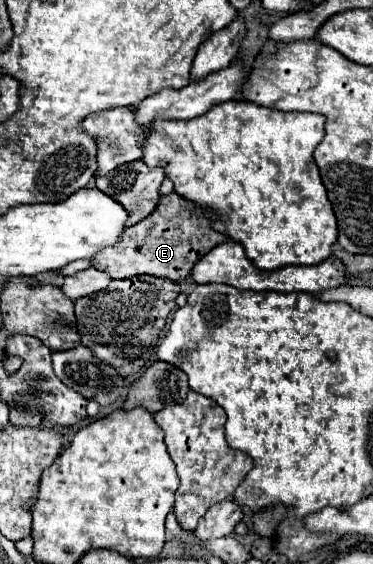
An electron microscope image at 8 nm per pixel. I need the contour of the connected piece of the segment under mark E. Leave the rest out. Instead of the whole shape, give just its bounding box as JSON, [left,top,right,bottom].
[92,193,228,283]

